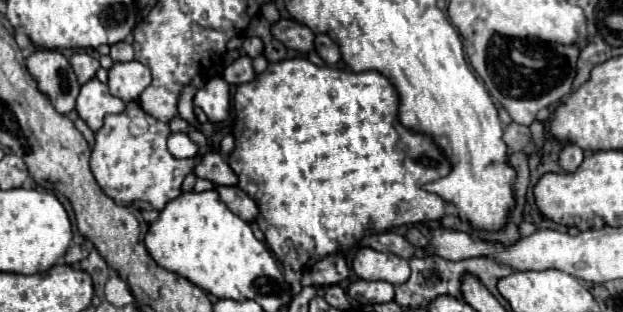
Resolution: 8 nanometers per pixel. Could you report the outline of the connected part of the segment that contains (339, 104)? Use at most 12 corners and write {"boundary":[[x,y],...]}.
{"boundary":[[273,62],[233,96],[237,186],[293,294],[439,220],[447,158],[379,72]]}

